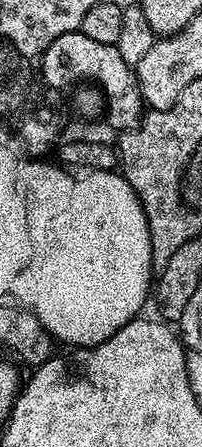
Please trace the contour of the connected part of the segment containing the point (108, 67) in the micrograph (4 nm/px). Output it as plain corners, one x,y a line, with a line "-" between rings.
77,30
70,34
62,34
62,38
54,38
54,42
50,42
50,46
44,51
44,55
39,57
38,64
39,79
52,88
71,89
83,82
91,82
99,88
106,116
108,112
108,124
116,128
117,133
126,132
140,123
146,105
140,84
136,81
136,69
126,62
126,58
122,58
114,44
94,42
94,38
86,38
86,34

